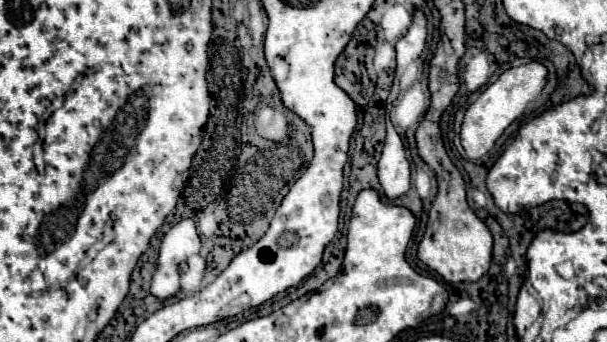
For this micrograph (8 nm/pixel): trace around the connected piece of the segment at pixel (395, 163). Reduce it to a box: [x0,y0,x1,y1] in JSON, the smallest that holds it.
[377,117,411,200]

